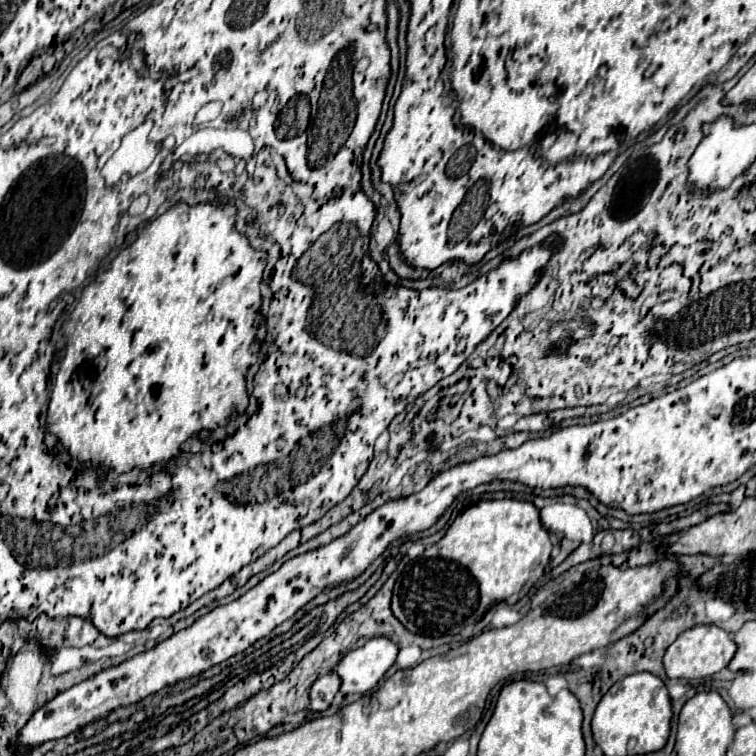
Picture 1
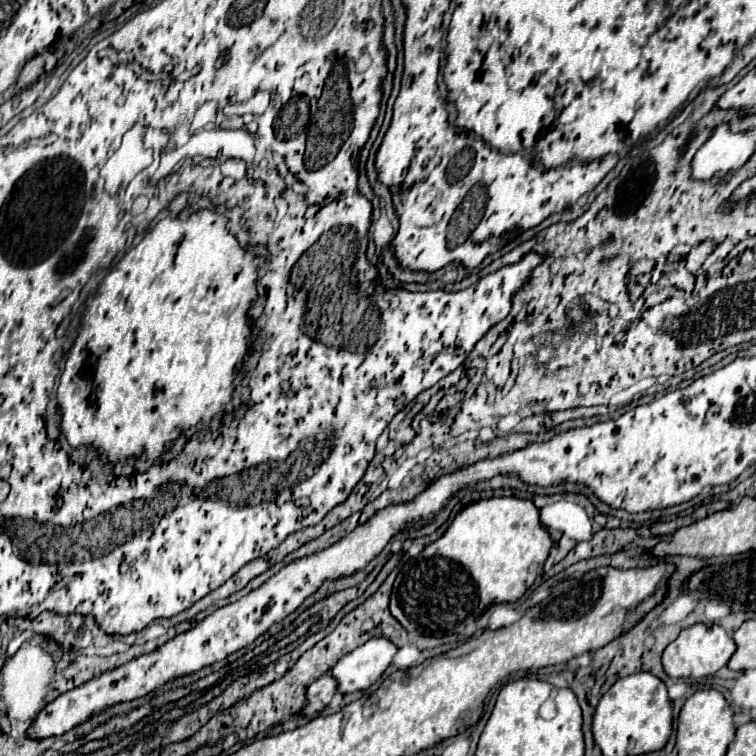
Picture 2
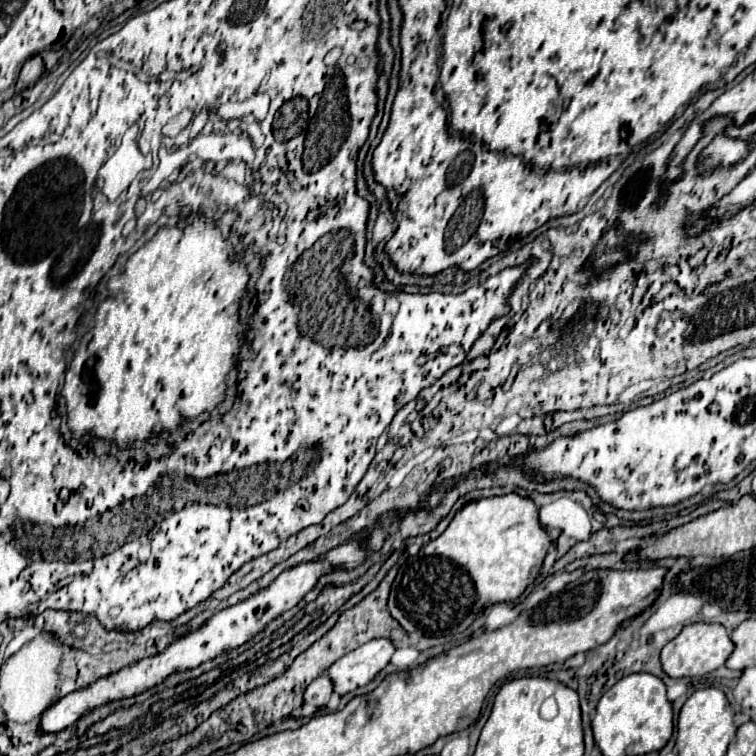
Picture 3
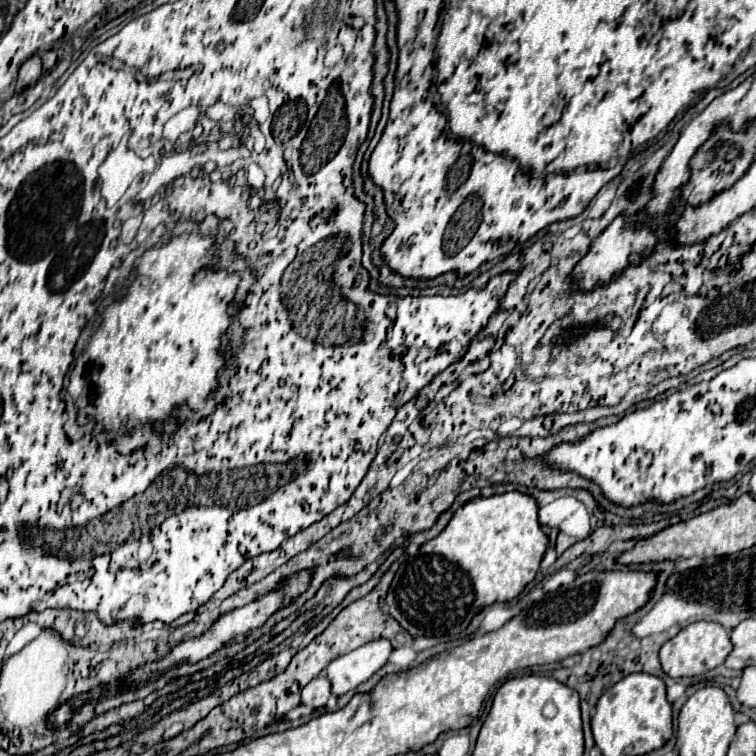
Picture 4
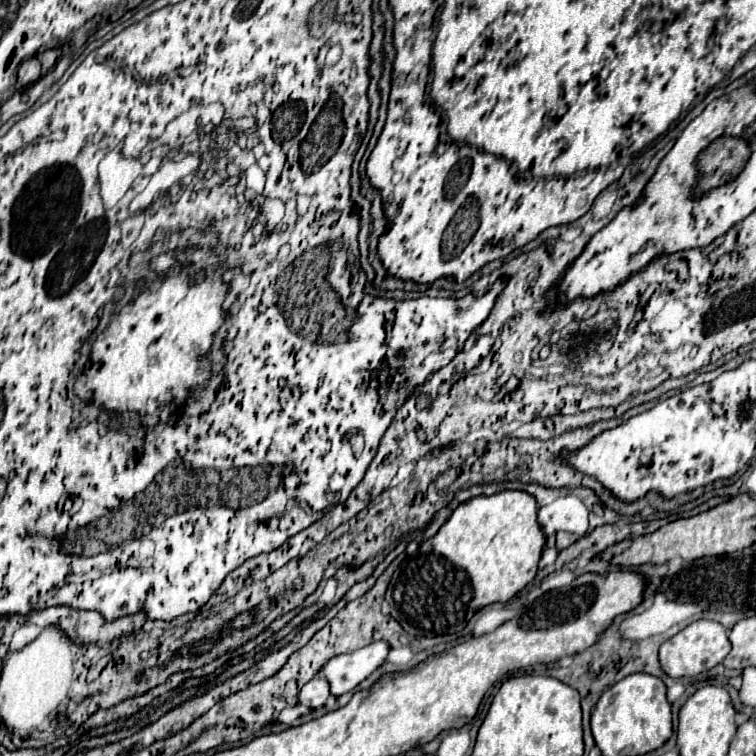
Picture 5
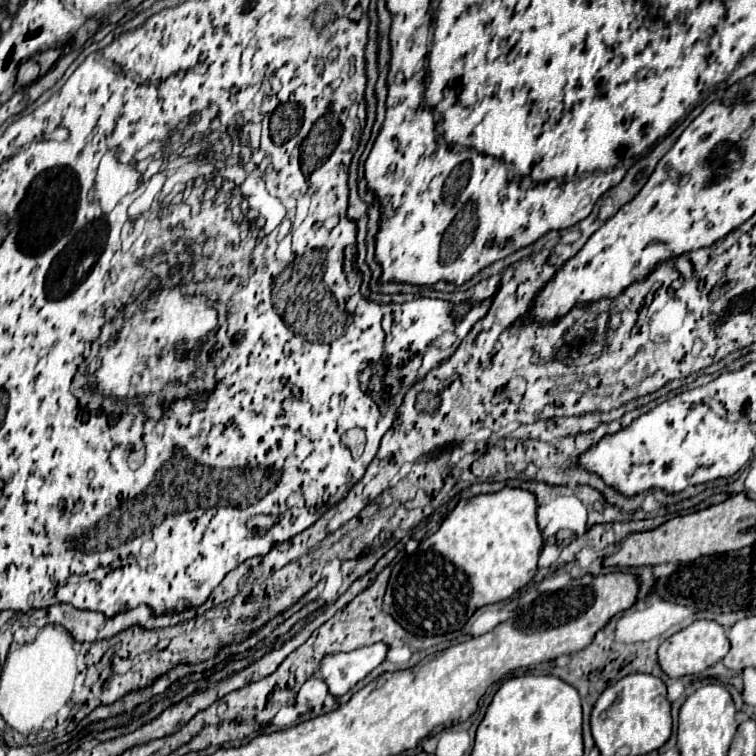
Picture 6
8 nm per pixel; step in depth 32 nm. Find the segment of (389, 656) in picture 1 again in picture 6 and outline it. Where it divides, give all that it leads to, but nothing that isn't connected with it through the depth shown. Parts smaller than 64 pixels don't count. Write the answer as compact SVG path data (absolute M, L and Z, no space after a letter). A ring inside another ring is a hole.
M378 642L352 652L326 654L320 662L318 672L328 686L328 694L334 698L346 694L358 680L368 676L386 658L386 652L386 644Z

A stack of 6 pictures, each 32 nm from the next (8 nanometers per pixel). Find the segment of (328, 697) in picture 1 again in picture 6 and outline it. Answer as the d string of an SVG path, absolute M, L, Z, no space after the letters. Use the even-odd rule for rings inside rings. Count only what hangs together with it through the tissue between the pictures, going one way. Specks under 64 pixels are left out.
M316 674L316 678L308 678L302 688L298 690L298 696L296 696L296 704L298 706L320 706L324 702L328 694L328 688L324 684L324 680L320 680L320 674Z

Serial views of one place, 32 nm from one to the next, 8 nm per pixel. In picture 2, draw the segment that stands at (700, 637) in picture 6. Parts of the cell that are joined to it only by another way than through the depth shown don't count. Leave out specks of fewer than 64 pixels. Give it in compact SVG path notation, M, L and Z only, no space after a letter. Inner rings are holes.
M694 624L680 632L680 636L664 648L662 666L670 678L702 678L714 674L734 654L736 644L730 634L718 624Z

